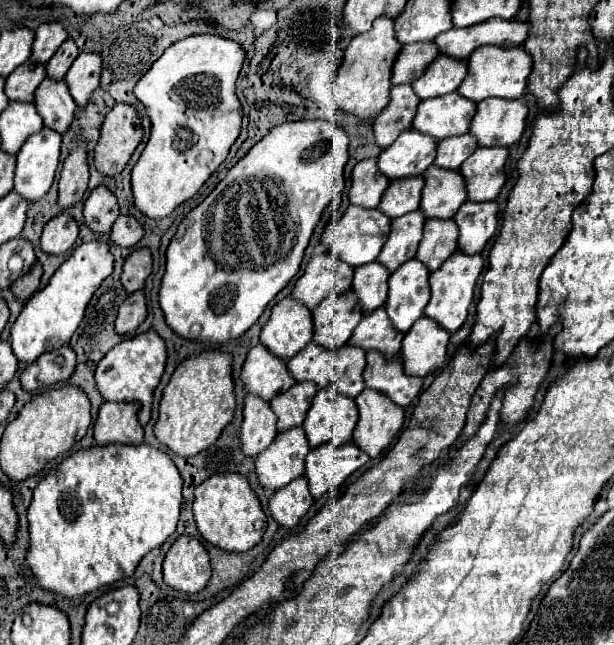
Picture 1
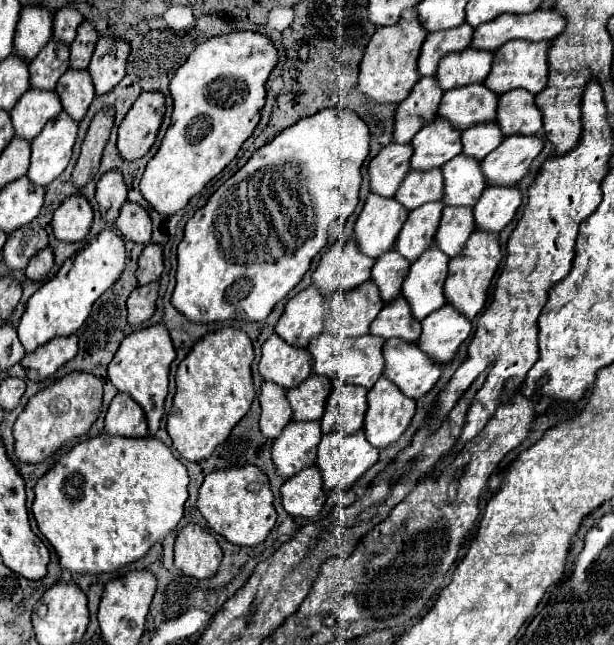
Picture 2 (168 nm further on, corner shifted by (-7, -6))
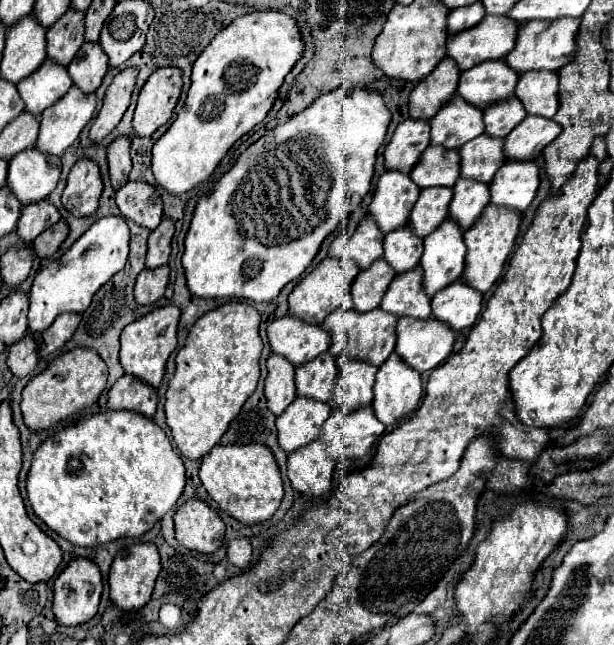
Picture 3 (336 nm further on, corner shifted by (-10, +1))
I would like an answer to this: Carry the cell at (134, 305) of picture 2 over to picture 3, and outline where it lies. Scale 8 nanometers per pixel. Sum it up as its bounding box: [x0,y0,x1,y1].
[134,266,170,304]

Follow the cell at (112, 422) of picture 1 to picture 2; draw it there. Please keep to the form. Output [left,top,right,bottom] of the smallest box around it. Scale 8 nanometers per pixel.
[105,393,147,437]

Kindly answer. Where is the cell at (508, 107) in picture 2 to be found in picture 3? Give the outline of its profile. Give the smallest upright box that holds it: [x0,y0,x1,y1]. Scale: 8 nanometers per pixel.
[516,70,558,118]

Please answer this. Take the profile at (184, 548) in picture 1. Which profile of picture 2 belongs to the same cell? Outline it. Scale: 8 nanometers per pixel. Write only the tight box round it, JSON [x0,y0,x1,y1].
[175,525,221,579]

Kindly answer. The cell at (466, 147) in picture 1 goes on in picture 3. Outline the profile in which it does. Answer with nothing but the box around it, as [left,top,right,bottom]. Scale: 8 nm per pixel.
[484,96,526,138]

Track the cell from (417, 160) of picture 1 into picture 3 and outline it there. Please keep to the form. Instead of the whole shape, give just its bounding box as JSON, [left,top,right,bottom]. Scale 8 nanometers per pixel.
[430,94,484,150]

